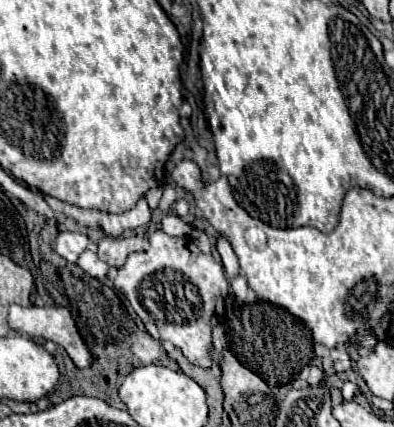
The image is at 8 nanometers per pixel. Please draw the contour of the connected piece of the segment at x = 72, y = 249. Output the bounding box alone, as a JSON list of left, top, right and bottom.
[55,231,89,263]

